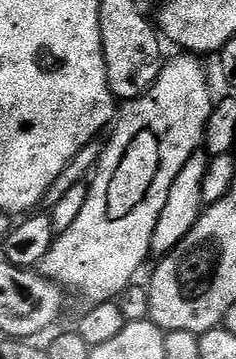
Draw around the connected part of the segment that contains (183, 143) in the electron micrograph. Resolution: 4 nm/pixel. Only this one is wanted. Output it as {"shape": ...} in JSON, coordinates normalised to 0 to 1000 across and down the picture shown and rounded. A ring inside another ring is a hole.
{"shape":[[[763,148],[754,153],[763,156],[750,164],[729,164],[716,175],[708,167],[682,184],[674,214],[657,220],[644,231],[644,245],[619,262],[589,265],[581,276],[547,276],[513,295],[525,298],[508,309],[513,331],[475,354],[475,379],[458,387],[458,409],[449,398],[449,407],[424,423],[419,457],[381,499],[364,571],[347,571],[347,593],[331,593],[331,616],[314,616],[314,627],[297,627],[297,638],[242,652],[220,688],[195,705],[195,716],[169,730],[161,747],[169,763],[191,766],[199,777],[220,780],[225,788],[284,805],[292,813],[326,811],[347,830],[373,833],[369,841],[377,847],[470,844],[504,836],[513,816],[534,802],[564,797],[572,777],[559,774],[589,760],[593,741],[623,721],[636,721],[644,710],[653,627],[669,627],[669,604],[686,596],[686,579],[703,571],[703,549],[720,538],[720,515],[737,515],[737,493],[754,493],[754,479],[771,471],[771,460],[788,460],[788,448],[805,448],[805,437],[826,421],[852,418],[864,396],[873,337],[890,337],[890,315],[907,295],[898,253],[881,245],[881,209],[864,201],[860,181],[843,175],[852,167],[826,150]]]}

